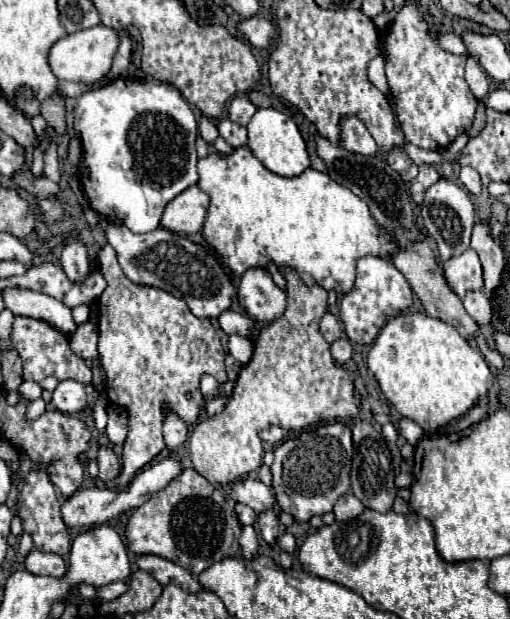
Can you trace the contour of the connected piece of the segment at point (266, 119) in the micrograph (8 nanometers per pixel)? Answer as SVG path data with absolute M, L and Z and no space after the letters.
M259 108L253 114L247 130L249 130L247 146L263 162L263 166L269 168L271 172L291 178L291 176L299 176L303 170L309 168L309 154L305 148L305 140L301 136L297 124L283 112L279 112L275 108Z

